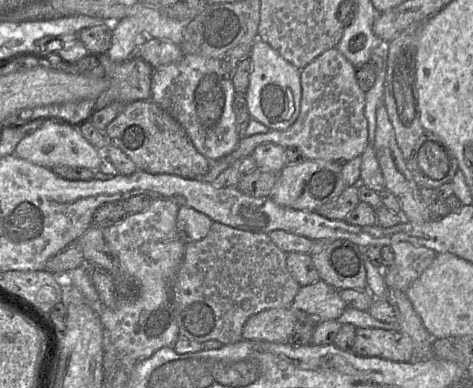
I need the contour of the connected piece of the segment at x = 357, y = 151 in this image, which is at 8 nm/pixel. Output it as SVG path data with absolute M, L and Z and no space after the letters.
M332 48L302 69L300 78L302 96L296 122L283 131L270 130L243 137L233 152L211 163L209 172L202 180L212 183L222 171L268 142L285 149L296 149L305 160L348 162L361 156L368 145L368 124L364 114L365 92L358 86L356 68L337 48Z

